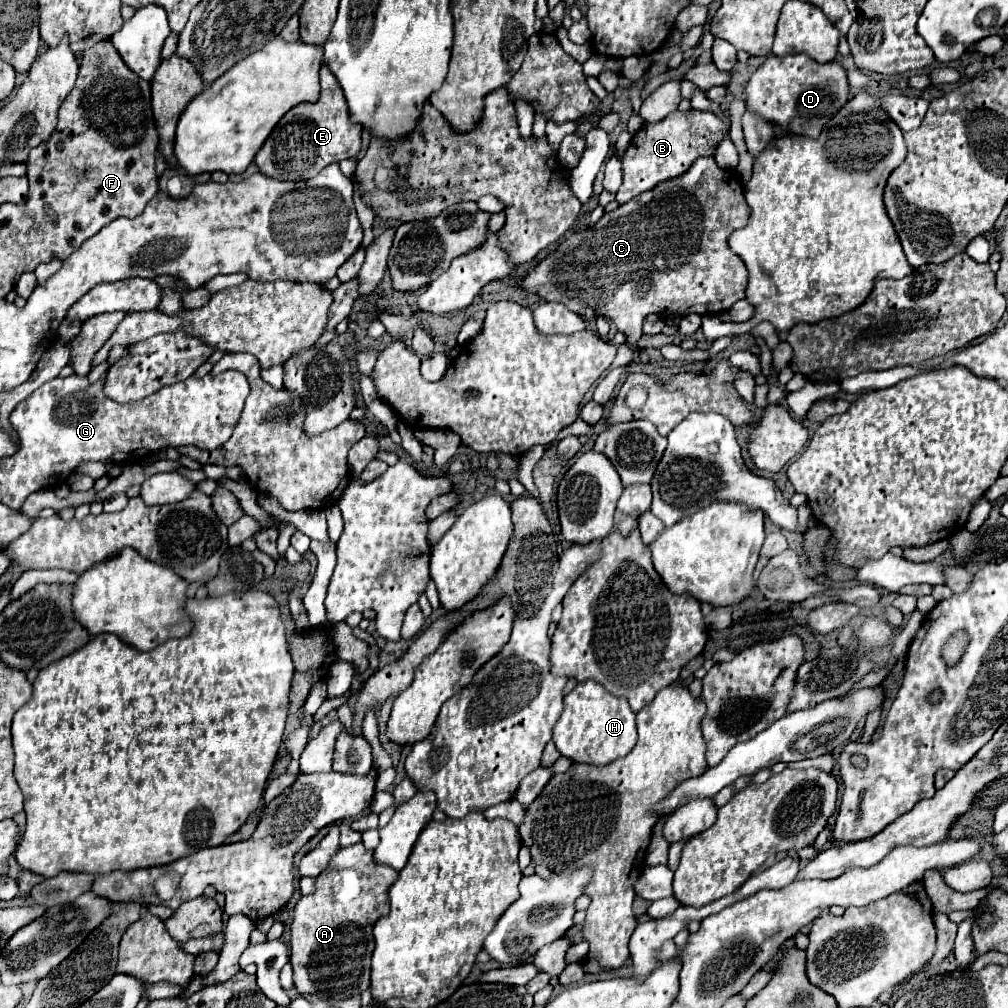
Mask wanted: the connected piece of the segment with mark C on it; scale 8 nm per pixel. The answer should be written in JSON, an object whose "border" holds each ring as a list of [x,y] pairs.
{"border":[[[698,158],[682,176],[640,194],[638,204],[634,198],[606,212],[594,226],[568,234],[552,254],[524,274],[520,288],[538,294],[546,302],[560,302],[576,314],[606,316],[616,330],[626,332],[628,344],[636,346],[642,336],[642,322],[648,314],[662,318],[722,314],[746,296],[748,270],[742,258],[730,250],[728,238],[734,230],[744,228],[748,218],[750,206],[744,198],[740,178],[718,168],[714,158]]]}

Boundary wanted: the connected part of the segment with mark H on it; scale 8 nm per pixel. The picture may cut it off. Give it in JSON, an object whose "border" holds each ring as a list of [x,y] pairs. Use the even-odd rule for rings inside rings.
{"border":[[[586,680],[578,684],[564,698],[564,712],[554,726],[552,742],[558,752],[572,762],[606,766],[616,758],[630,754],[636,744],[636,714],[632,712],[626,698],[616,698],[606,692],[598,682]]]}

